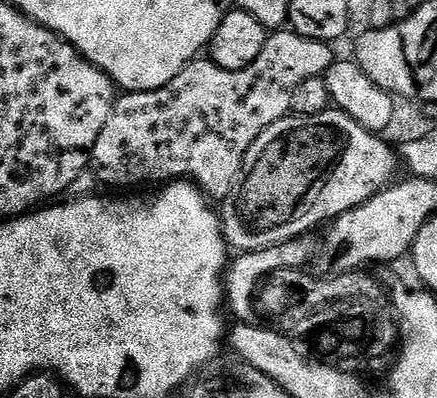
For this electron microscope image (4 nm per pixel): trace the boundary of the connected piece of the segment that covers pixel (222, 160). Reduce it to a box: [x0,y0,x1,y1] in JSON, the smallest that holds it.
[91,28,334,200]

